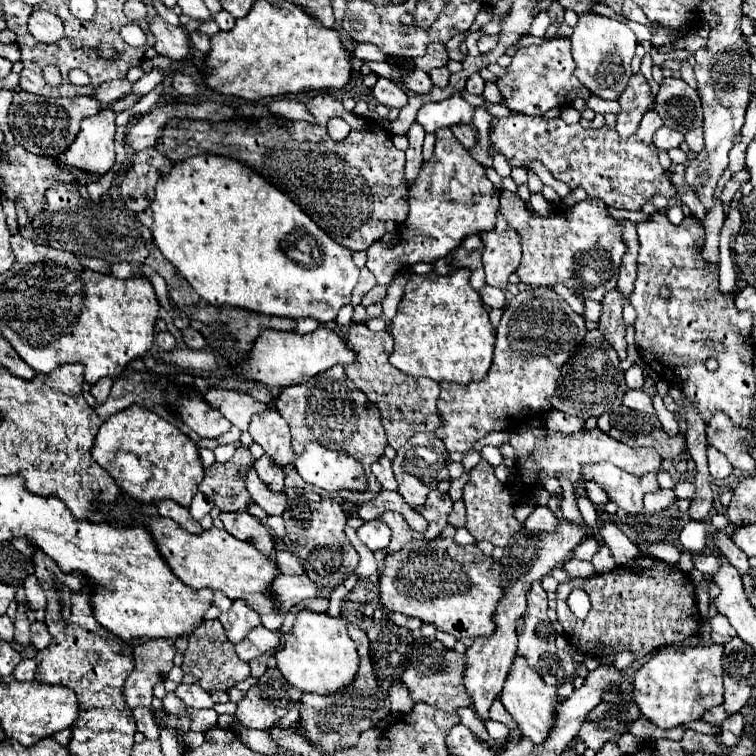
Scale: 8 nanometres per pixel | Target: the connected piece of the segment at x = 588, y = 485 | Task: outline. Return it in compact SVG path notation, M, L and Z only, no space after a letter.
M583 482L583 492L585 496L593 502L593 504L607 504L607 494L601 490L601 486L597 486L595 482Z

